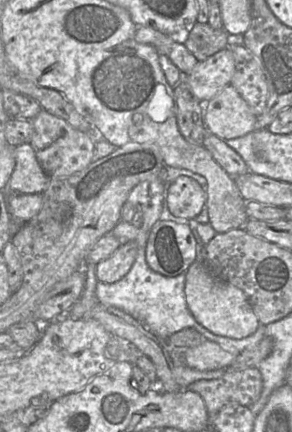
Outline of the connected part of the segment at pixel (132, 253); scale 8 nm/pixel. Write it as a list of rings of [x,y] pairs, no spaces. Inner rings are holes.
[[[135,241],[122,244],[108,259],[95,265],[95,274],[99,282],[114,283],[122,279],[133,266],[138,252]]]

